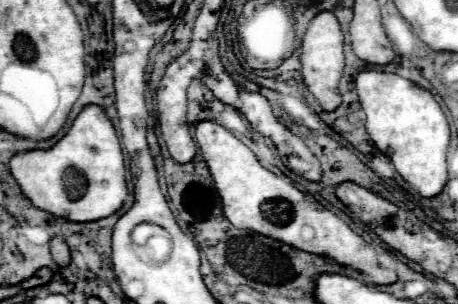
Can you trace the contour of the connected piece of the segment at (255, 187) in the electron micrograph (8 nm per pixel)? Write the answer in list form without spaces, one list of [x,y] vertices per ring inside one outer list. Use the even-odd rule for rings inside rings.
[[[200,122],[194,134],[222,198],[224,216],[236,228],[258,232],[310,254],[328,256],[342,266],[350,266],[362,274],[368,274],[374,284],[394,284],[398,280],[396,272],[378,264],[376,250],[358,234],[354,234],[334,212],[326,210],[310,194],[300,192],[292,184],[266,170],[256,160],[252,150],[224,126],[216,122]]]

